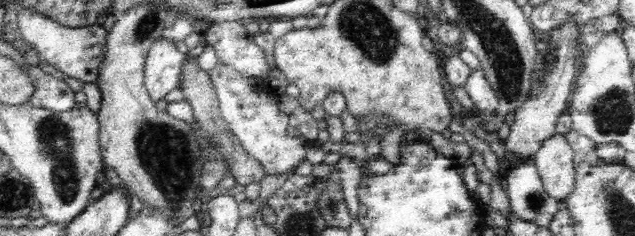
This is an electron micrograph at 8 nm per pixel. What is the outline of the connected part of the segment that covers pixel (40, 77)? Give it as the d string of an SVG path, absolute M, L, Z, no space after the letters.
M29 66L26 72L33 79L34 92L29 101L33 106L55 112L67 112L79 106L75 100L76 92L63 79L46 74L38 66Z

